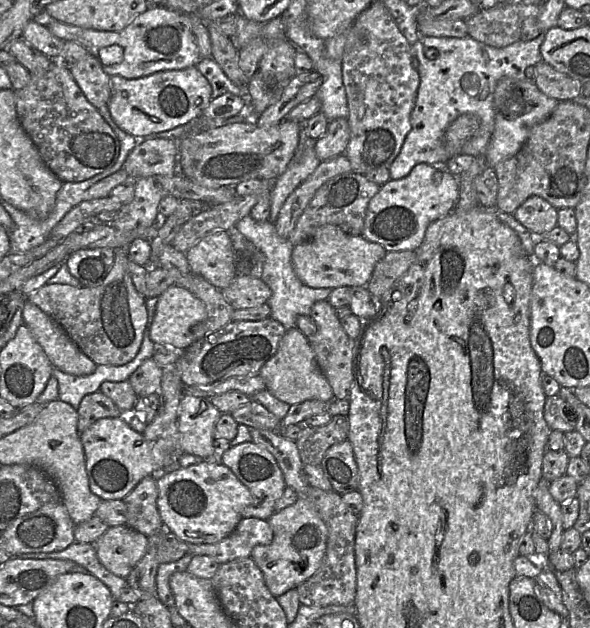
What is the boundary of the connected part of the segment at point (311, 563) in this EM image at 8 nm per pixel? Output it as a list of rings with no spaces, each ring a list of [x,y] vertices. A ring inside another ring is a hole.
[[[299,495],[293,505],[275,511],[267,521],[273,531],[272,543],[255,546],[250,557],[261,570],[268,590],[276,598],[296,589],[315,574],[324,559],[328,530],[313,504]]]

